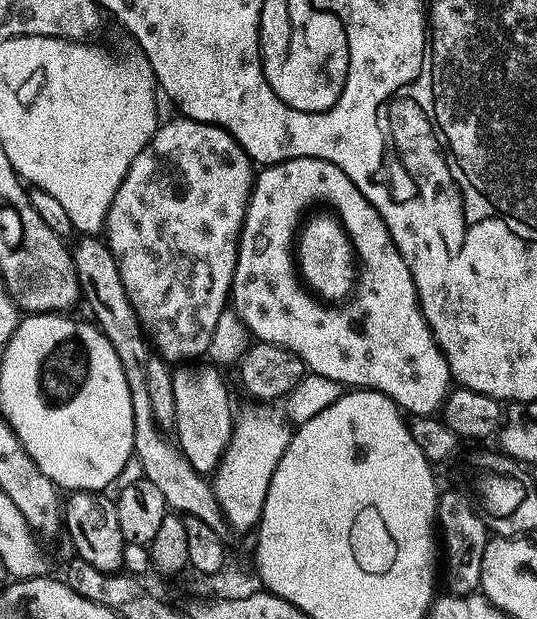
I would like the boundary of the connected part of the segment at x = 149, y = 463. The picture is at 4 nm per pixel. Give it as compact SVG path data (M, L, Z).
M82 237L79 240L78 248L75 246L72 251L76 277L82 286L85 306L90 306L90 311L94 314L93 322L104 333L104 337L112 341L116 357L120 357L120 365L124 365L124 377L128 377L134 410L134 453L136 463L142 466L141 474L152 481L152 485L156 485L160 493L164 493L164 501L171 512L183 517L196 517L204 521L204 525L216 529L218 535L225 536L228 531L226 515L220 509L220 501L213 486L208 482L207 476L192 469L192 465L171 440L171 444L166 440L167 432L156 421L156 413L152 413L152 393L148 393L148 361L152 358L152 347L124 289L116 257L101 238Z

